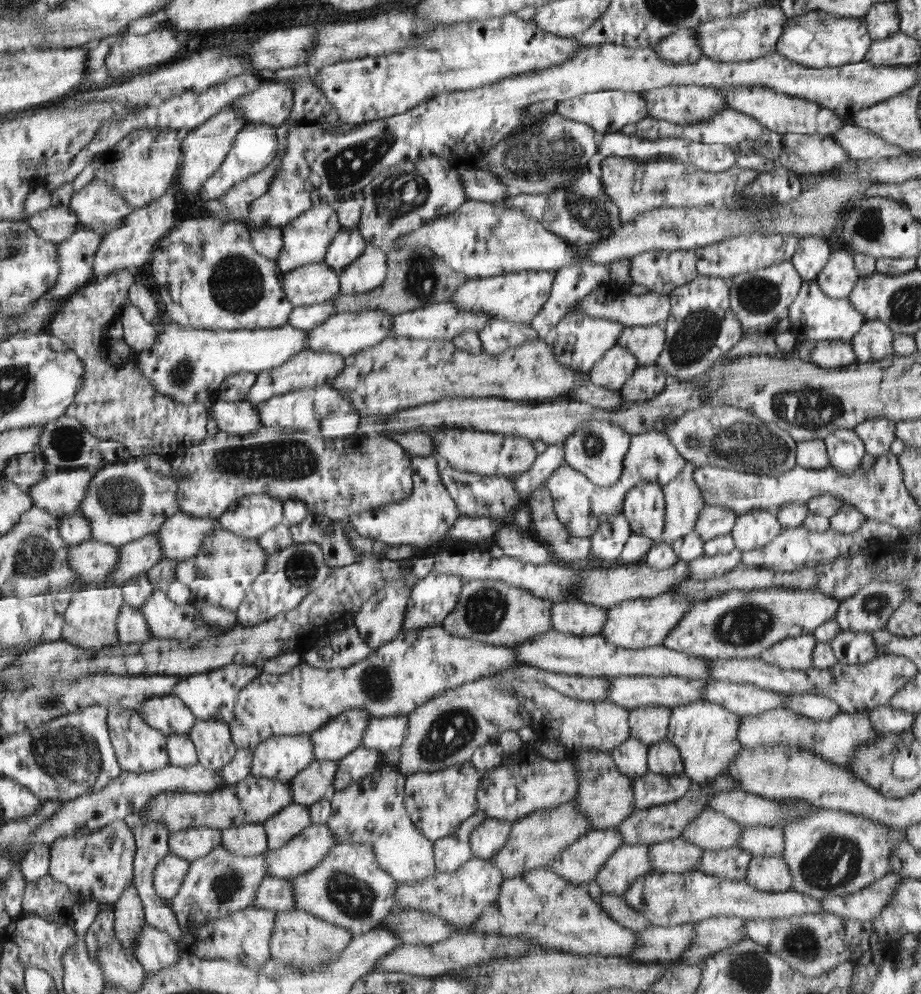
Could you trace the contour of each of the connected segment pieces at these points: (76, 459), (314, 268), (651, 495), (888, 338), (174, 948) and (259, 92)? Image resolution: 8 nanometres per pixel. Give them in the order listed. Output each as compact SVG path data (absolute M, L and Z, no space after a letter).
M66 414L42 425L36 450L52 470L89 469L96 472L106 465L126 462L131 457L122 443L92 435L78 420Z
M324 261L296 268L282 277L286 296L293 306L326 303L341 294L339 272Z
M642 481L626 496L623 515L630 524L631 534L650 537L661 541L666 526L666 496L664 486L652 481Z
M865 320L850 341L858 363L880 361L893 353L894 333L882 321Z
M142 925L142 931L136 935L134 955L147 973L158 973L162 967L168 967L180 959L178 943L164 931Z
M260 82L254 91L240 95L231 102L245 125L268 124L278 128L292 112L292 82Z

